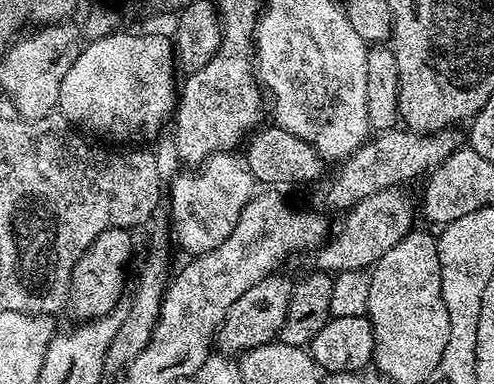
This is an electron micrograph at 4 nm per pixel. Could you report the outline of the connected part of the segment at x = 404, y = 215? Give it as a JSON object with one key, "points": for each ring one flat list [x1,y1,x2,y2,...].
{"points":[[406,186,390,187,356,203,342,216,339,232,332,234,322,247,314,252,314,266,320,271,363,271,375,266,386,251,393,249,397,241,404,239,416,226,417,199,407,192]]}

